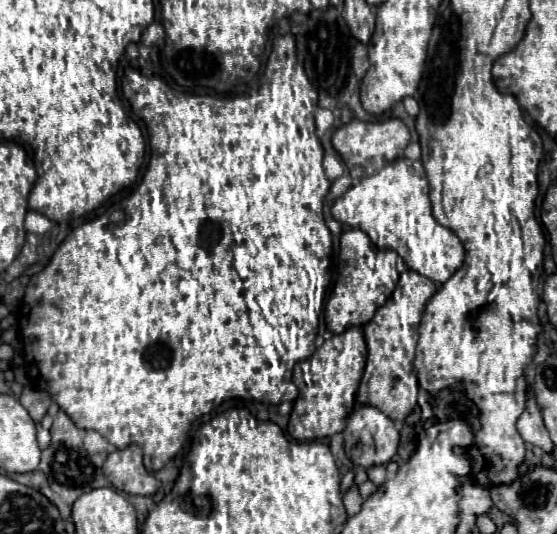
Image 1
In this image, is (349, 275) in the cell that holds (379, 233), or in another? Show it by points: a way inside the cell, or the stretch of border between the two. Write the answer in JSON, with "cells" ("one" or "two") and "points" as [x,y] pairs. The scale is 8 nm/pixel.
{"cells":"two","points":[[346,228],[363,230],[368,234],[371,245],[377,251],[392,249],[399,254],[400,260]]}

